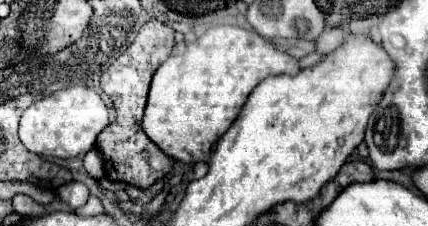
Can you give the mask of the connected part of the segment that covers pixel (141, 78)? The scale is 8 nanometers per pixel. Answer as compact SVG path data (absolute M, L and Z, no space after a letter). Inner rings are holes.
M150 18L140 28L136 40L100 76L102 90L110 96L116 108L116 120L104 132L100 132L96 140L96 150L104 158L106 176L114 182L126 182L138 188L150 188L158 178L164 178L174 166L174 160L168 154L164 154L142 130L142 116L146 108L146 96L152 74L170 56L172 48L174 48L174 30L164 22Z

